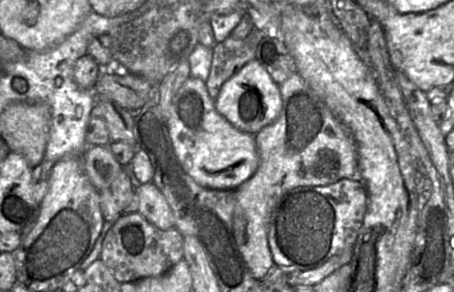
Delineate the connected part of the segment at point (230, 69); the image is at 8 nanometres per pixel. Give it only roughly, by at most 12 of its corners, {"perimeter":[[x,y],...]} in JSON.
{"perimeter":[[228,36],[213,46],[206,86],[214,100],[257,47]]}

